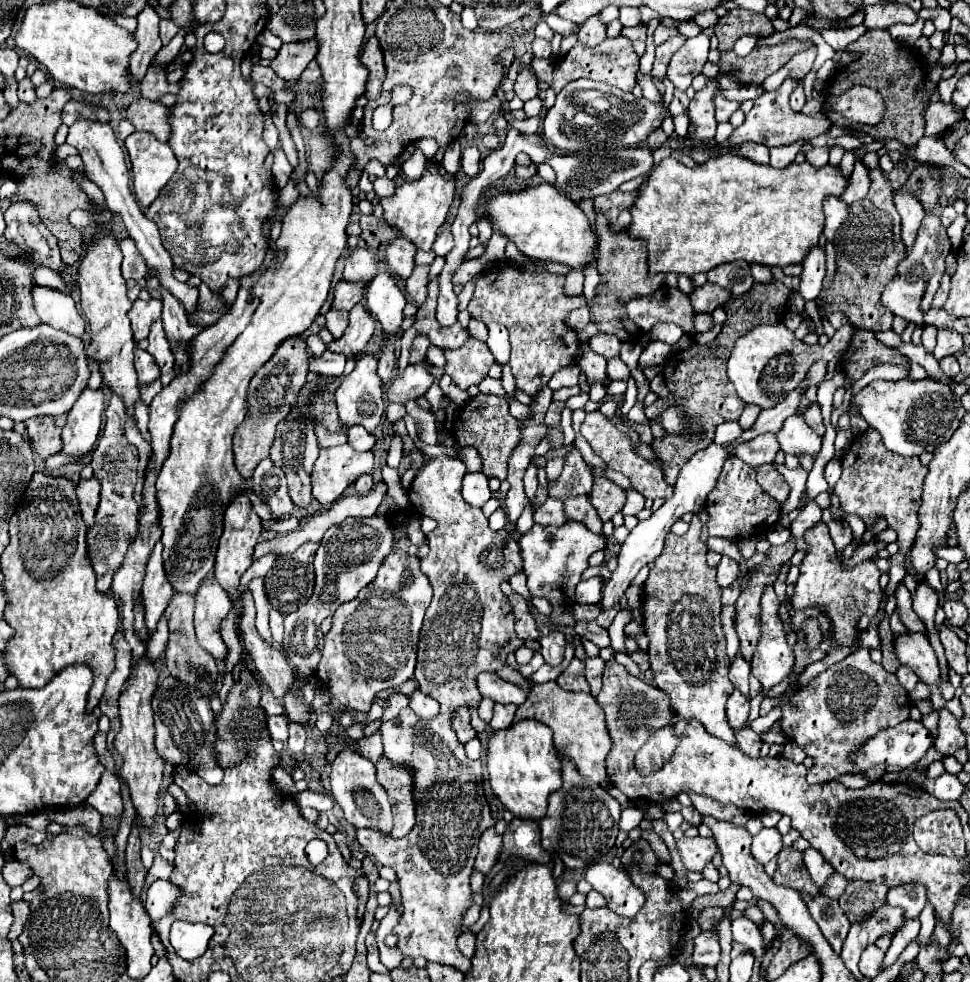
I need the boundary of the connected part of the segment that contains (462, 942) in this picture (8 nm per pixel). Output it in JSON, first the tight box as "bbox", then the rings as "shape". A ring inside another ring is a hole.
{"bbox":[458,932,476,958],"shape":[[[464,932],[458,936],[458,946],[460,946],[460,952],[466,956],[466,958],[472,958],[474,954],[474,940],[476,936],[472,932]]]}

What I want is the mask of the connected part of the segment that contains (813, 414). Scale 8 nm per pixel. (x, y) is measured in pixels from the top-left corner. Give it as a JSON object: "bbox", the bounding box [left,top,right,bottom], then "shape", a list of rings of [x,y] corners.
{"bbox":[804,404,824,436],"shape":[[[812,404],[810,408],[808,408],[808,412],[804,414],[804,420],[806,420],[806,424],[818,434],[818,436],[824,436],[824,422],[822,422],[822,416],[820,416],[820,406],[818,404]]]}

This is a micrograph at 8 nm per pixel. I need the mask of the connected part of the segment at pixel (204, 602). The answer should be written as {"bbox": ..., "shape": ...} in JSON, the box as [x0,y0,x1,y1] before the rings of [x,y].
{"bbox":[194,574,232,660],"shape":[[[214,574],[202,580],[194,598],[196,598],[194,628],[196,628],[198,644],[204,650],[208,650],[214,658],[224,660],[224,654],[228,650],[220,638],[220,622],[232,610],[232,602],[226,590],[216,582]]]}

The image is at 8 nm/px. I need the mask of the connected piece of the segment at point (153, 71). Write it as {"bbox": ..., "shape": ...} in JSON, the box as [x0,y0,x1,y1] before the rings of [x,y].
{"bbox":[140,62,179,100],"shape":[[[152,62],[150,68],[148,68],[148,74],[140,82],[140,94],[142,94],[142,98],[156,100],[162,94],[176,94],[179,90],[179,84],[168,83],[166,74],[168,74],[168,64],[156,64],[156,62]]]}

